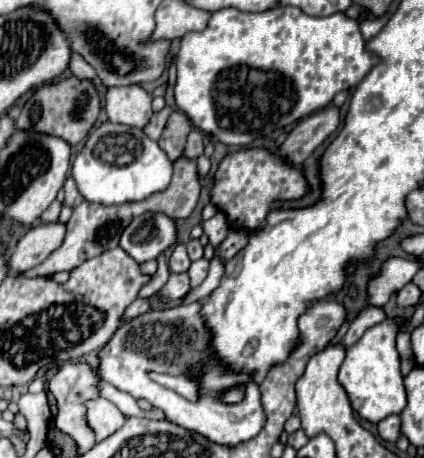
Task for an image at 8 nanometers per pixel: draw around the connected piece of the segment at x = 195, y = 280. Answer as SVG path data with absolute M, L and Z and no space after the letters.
M198 259L198 261L194 261L190 265L190 269L188 269L190 287L198 287L206 279L206 275L208 275L208 263L210 263L208 259Z

